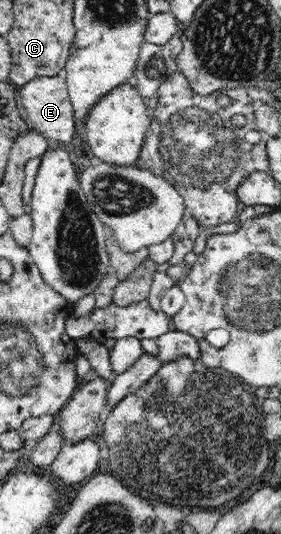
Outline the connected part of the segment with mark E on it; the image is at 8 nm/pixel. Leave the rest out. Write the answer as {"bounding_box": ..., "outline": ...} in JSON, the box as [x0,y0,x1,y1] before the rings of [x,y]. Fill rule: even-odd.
{"bounding_box":[17,76,74,143],"outline":[[[59,76],[39,77],[21,86],[17,96],[28,115],[28,125],[37,129],[46,139],[70,143],[74,135],[74,108],[68,95],[66,80]]]}

